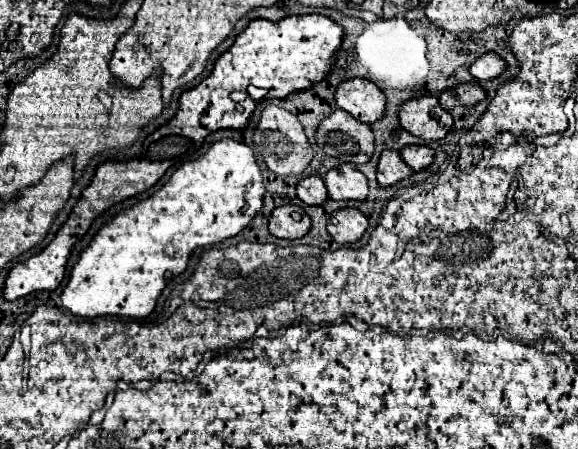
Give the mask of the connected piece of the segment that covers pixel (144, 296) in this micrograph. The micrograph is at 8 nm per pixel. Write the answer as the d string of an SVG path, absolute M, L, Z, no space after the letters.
M230 138L212 144L206 156L182 164L154 196L138 202L126 212L120 212L102 226L72 268L70 280L60 294L62 306L87 320L105 316L144 318L144 310L154 312L158 296L166 288L166 272L180 276L198 246L212 246L240 234L254 220L254 216L260 214L264 192L262 172L250 146Z

